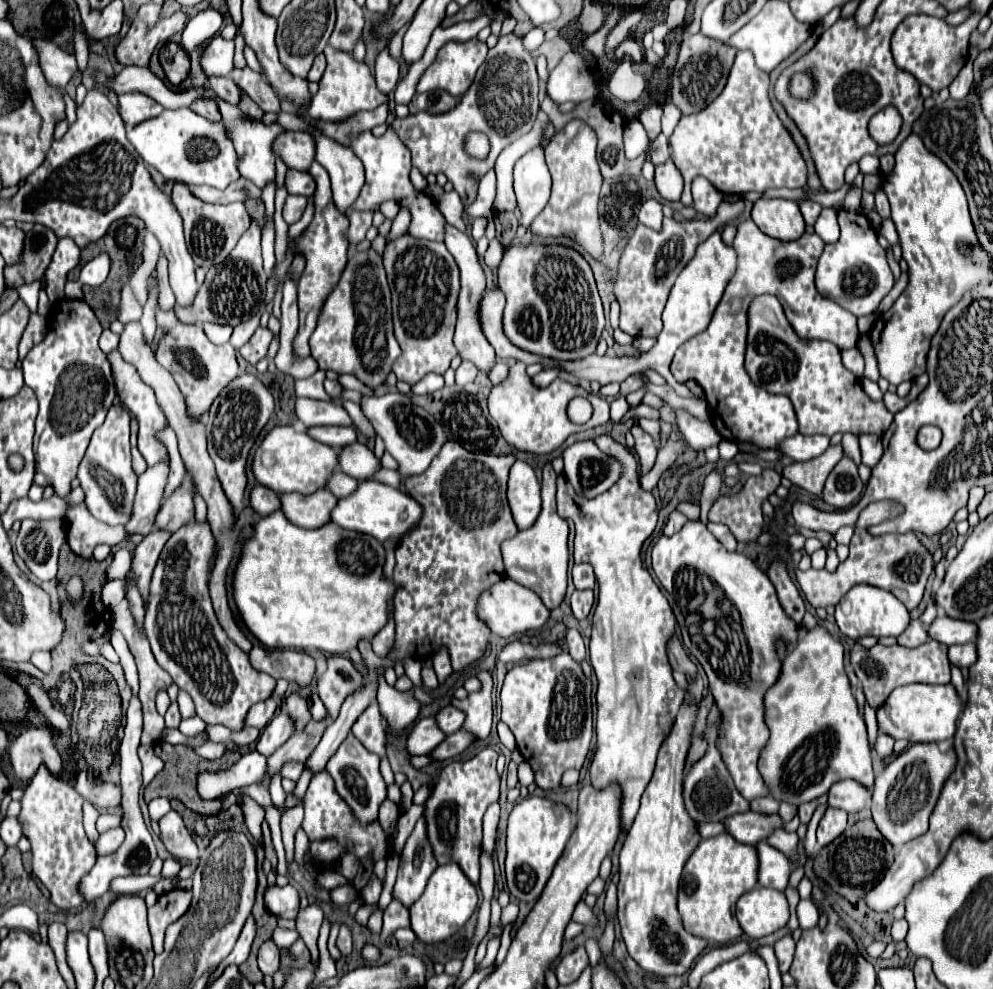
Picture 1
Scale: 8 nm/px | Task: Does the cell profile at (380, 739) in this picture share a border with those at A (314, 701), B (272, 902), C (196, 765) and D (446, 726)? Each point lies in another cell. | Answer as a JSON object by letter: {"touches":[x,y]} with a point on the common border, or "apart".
{"A":"apart","B":"apart","C":"apart","D":"apart"}

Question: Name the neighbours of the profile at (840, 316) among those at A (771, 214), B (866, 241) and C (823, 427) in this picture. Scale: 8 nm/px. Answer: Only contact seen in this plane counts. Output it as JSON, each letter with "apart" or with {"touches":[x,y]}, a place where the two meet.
{"A":{"touches":[771,235]},"B":{"touches":[826,296]},"C":{"touches":[794,333]}}

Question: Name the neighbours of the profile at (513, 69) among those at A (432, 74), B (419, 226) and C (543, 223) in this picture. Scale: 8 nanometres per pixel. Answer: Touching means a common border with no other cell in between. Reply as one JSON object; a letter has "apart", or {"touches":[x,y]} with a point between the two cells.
{"A":{"touches":[476,72]},"B":{"touches":[410,156]},"C":"apart"}

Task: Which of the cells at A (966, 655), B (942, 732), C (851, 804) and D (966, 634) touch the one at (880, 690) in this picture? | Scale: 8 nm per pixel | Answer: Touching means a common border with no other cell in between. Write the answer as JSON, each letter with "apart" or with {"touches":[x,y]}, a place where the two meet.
{"A":{"touches":[947,656]},"B":{"touches":[911,683]},"C":"apart","D":{"touches":[939,642]}}

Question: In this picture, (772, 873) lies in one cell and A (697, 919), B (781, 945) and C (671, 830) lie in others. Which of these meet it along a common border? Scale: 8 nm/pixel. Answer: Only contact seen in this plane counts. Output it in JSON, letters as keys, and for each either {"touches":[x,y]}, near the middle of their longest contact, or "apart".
{"A":{"touches":[757,864]},"B":"apart","C":"apart"}

